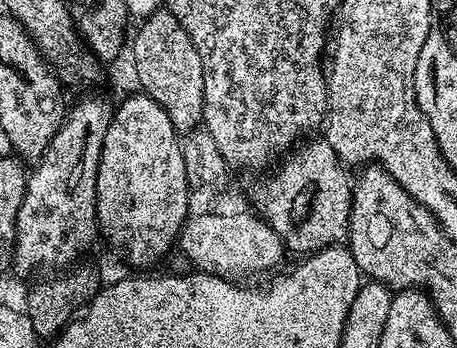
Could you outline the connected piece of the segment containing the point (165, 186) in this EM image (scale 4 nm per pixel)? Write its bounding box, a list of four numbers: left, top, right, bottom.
[96,91,191,271]

